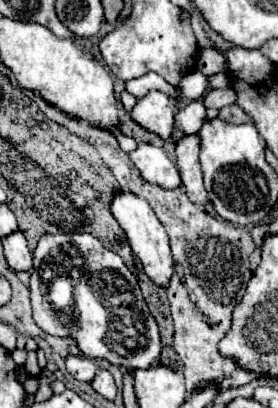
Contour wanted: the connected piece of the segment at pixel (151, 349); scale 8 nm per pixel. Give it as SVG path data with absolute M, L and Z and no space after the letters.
M45 233L33 251L31 305L35 323L49 335L71 337L85 357L101 357L127 371L145 369L157 363L161 343L153 315L149 313L135 275L125 267L121 257L101 245L89 233Z

